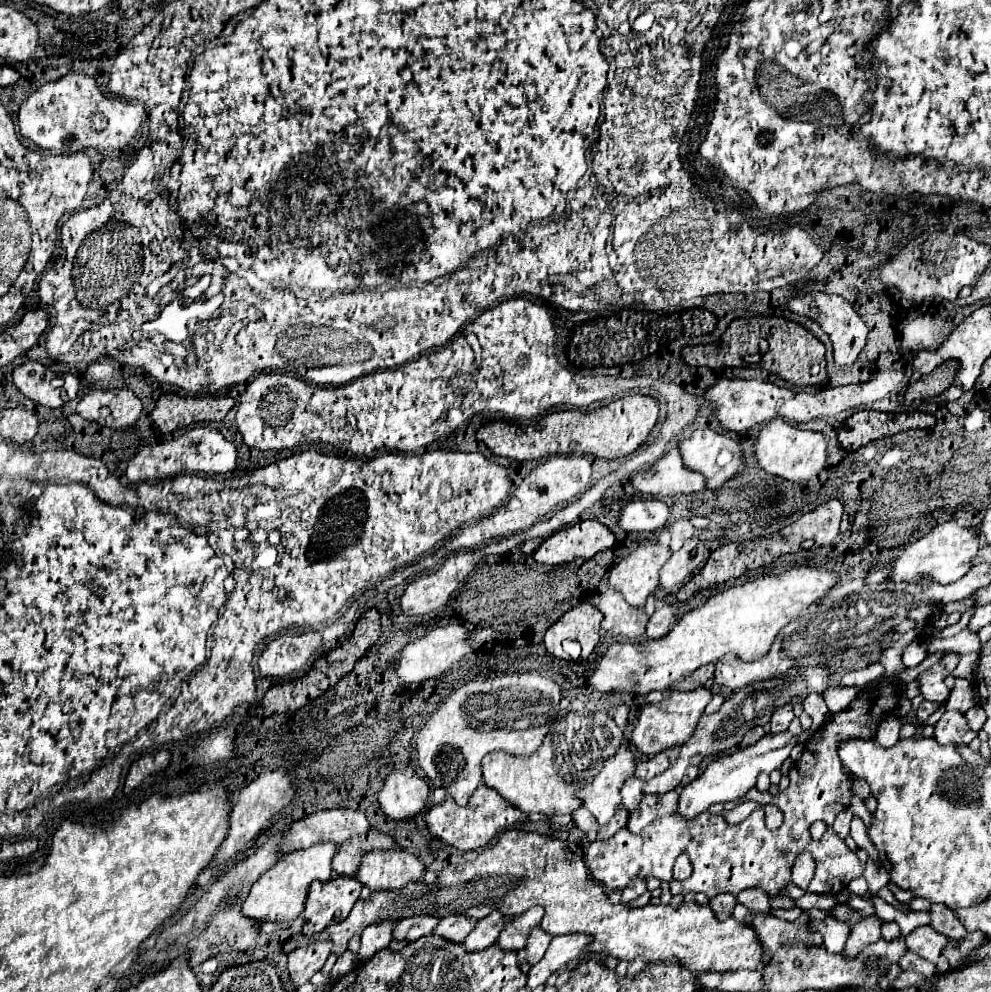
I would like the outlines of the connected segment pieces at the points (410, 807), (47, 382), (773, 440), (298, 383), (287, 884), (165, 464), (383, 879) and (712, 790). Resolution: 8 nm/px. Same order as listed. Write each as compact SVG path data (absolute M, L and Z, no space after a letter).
M395 772L387 776L379 792L379 804L389 818L407 820L427 810L429 792L431 788L421 776Z
M25 362L13 370L13 384L29 400L59 408L79 392L79 378L71 372L51 372L41 362Z
M781 418L769 422L761 434L759 440L755 442L755 456L759 466L771 474L779 476L789 482L807 482L815 478L827 464L827 442L829 438L821 432L811 432L811 430L801 430L795 428Z
M259 374L247 384L235 420L249 448L277 450L305 442L323 442L337 448L337 436L349 432L349 400L353 400L353 388L349 386L321 388L285 374Z
M315 844L311 848L301 848L299 852L289 852L281 860L277 860L275 866L271 866L251 888L247 900L243 902L243 914L251 920L261 922L291 922L305 910L307 890L313 880L327 882L333 878L331 858L335 854L335 844Z
M196 427L183 434L177 440L157 444L157 446L145 446L141 448L127 466L127 478L129 482L157 482L165 478L173 478L187 472L203 472L203 474L227 474L235 472L237 466L237 452L235 446L223 438L217 430L209 430L207 427Z
M403 848L373 850L357 870L357 880L369 890L403 888L409 882L423 882L423 862Z
M781 732L781 734L765 734L757 744L745 748L745 750L737 750L729 756L719 756L717 760L713 760L705 772L701 776L697 776L691 784L687 784L685 788L681 788L681 794L679 794L679 808L677 812L685 818L695 818L697 814L701 812L707 812L711 804L717 804L717 802L729 802L729 800L737 800L737 798L743 798L745 792L749 792L755 782L757 782L757 776L761 772L770 774L779 768L785 758L789 756L791 748L795 746L795 738L791 732Z

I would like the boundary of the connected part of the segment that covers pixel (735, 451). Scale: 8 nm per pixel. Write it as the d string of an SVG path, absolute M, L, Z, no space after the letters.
M695 430L693 436L683 440L679 448L681 448L681 456L683 456L685 466L689 466L695 472L701 472L707 480L707 488L711 488L711 490L723 488L729 480L733 480L735 476L739 476L747 468L739 442L731 440L729 436L717 434L713 430Z

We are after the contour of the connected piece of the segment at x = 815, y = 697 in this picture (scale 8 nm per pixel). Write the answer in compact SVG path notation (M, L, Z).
M809 694L807 698L801 700L803 712L811 716L813 726L821 726L825 722L828 708L822 694Z

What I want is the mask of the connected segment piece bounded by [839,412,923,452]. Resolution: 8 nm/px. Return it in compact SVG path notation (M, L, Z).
M855 412L847 418L845 426L839 430L839 444L849 450L855 452L861 446L877 440L877 438L885 438L891 434L897 434L901 430L907 428L919 428L919 424L923 424L923 420L917 416L923 414L915 414L915 420L909 418L907 422L907 414L887 414L887 412Z

